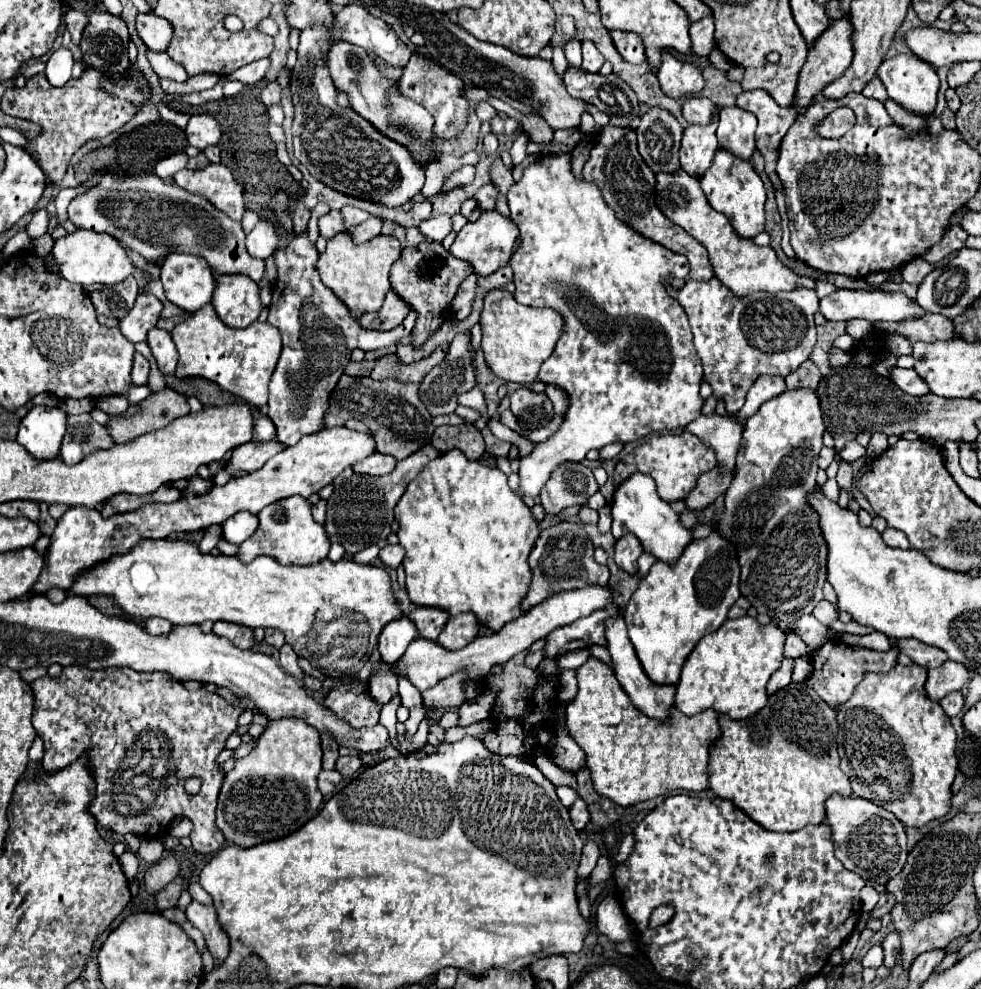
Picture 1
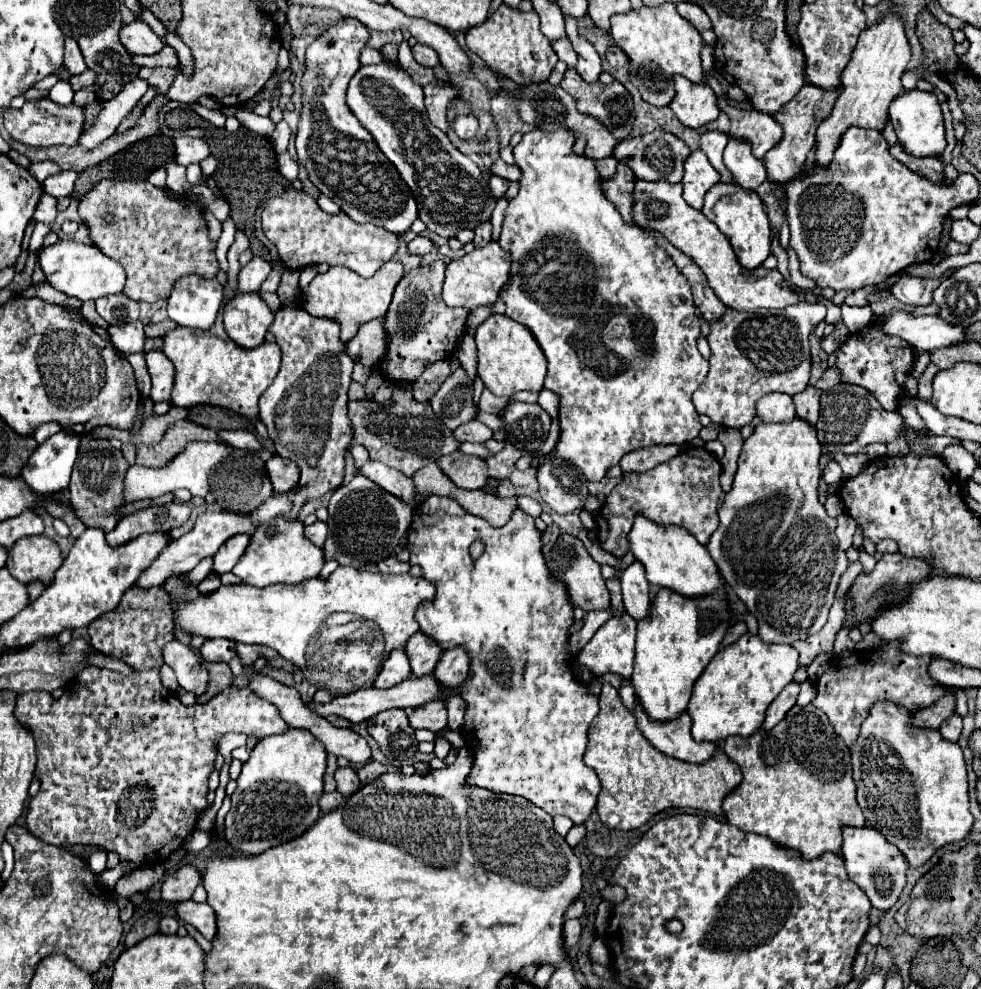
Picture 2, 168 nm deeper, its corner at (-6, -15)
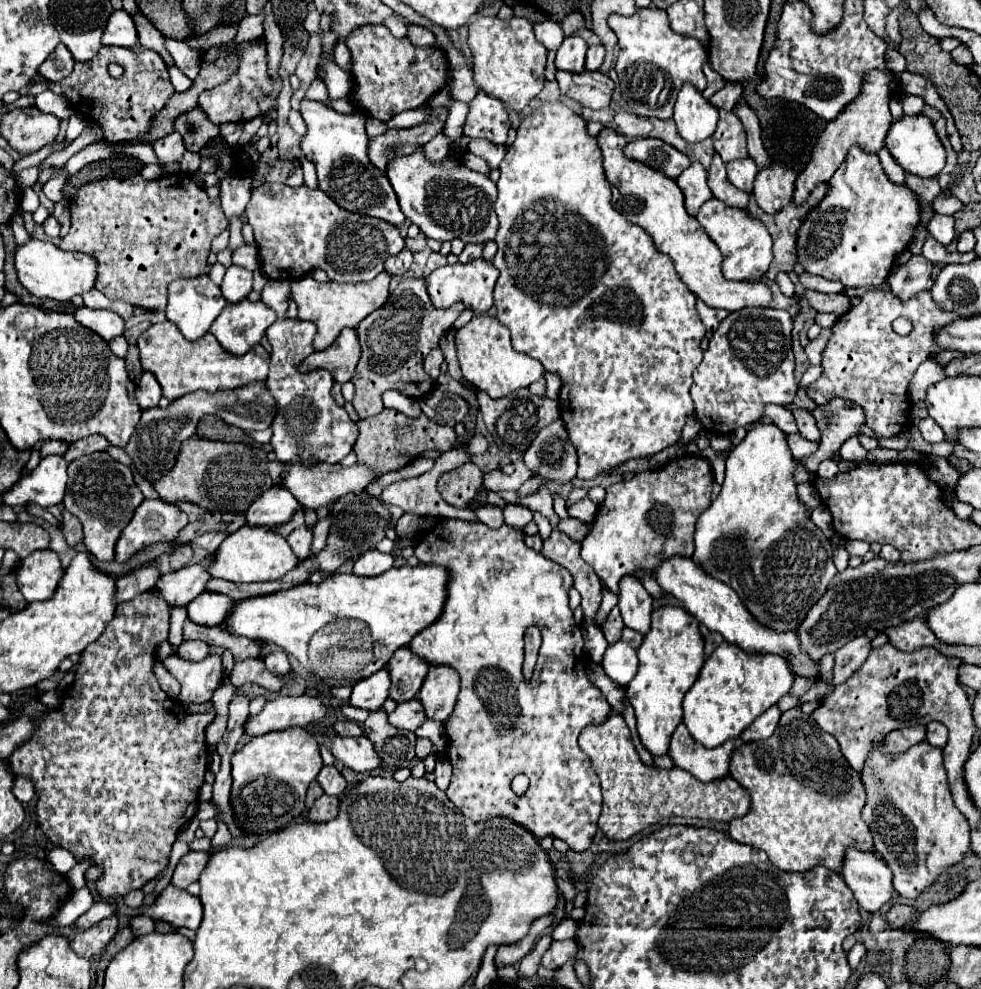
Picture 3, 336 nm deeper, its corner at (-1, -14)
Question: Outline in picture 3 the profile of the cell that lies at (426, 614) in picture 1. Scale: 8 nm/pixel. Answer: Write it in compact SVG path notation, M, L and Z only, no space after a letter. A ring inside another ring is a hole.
M409 646L399 648L389 660L389 674L391 674L389 698L397 702L415 698L427 676L427 670L429 670L427 660L415 656Z

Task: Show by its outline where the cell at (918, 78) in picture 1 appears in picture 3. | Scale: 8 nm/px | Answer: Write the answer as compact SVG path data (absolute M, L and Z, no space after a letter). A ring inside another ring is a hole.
M905 114L899 120L895 120L887 132L885 146L889 148L889 152L897 160L897 164L905 172L911 172L915 176L921 176L921 178L939 176L939 172L945 166L945 148L943 148L939 136L935 134L935 124L925 114L915 114L915 116Z

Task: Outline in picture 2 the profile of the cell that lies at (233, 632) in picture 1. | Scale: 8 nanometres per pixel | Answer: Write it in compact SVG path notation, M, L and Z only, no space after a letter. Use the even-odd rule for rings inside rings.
M228 639L204 641L204 645L200 647L200 657L204 661L210 661L210 663L230 661L232 657L236 657L236 643L228 641Z

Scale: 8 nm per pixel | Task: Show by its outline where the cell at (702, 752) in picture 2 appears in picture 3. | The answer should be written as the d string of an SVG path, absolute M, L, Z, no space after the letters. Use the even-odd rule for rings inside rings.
M679 724L671 736L669 744L669 758L675 762L675 766L691 772L699 780L715 780L729 774L727 766L731 760L731 754L735 746L739 746L741 740L725 742L717 748L705 748L699 746L691 734L687 734L685 724Z

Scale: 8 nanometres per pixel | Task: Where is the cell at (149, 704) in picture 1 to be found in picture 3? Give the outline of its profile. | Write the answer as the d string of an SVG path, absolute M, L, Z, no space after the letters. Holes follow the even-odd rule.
M147 590L147 592L139 594L139 596L135 596L133 600L121 602L119 610L115 610L115 618L107 624L107 630L103 630L103 634L81 652L81 662L79 662L79 668L75 672L75 682L67 690L61 706L59 708L49 708L49 706L45 706L39 700L31 700L25 706L21 706L19 710L15 710L15 718L29 716L29 720L35 726L33 736L25 744L21 744L19 748L13 750L9 762L11 762L11 768L13 768L15 774L31 778L33 784L35 784L35 792L37 792L37 806L35 806L37 824L43 830L45 838L51 840L55 846L67 848L69 852L73 852L73 856L77 860L81 860L85 856L91 856L95 860L95 864L99 864L103 868L103 876L97 882L97 890L99 890L99 894L103 898L125 896L127 892L145 886L149 880L153 880L157 874L161 874L167 868L169 852L171 852L173 842L177 840L177 834L197 814L199 788L205 782L205 772L207 772L205 728L213 722L215 710L197 712L197 714L183 714L183 710L179 710L179 706L175 706L175 702L171 702L171 710L163 708L165 704L163 704L163 700L159 696L165 696L165 692L159 688L159 682L157 682L157 678L153 674L153 666L155 666L155 660L157 660L157 646L161 642L165 642L167 636L169 636L169 606L167 606L167 602L165 602L165 598L161 594L157 594L155 590Z

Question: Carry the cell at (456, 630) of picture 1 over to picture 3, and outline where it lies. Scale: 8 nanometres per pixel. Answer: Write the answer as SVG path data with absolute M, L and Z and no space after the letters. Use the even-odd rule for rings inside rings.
M431 666L419 690L419 700L427 710L429 720L445 722L453 712L459 694L459 674L451 666Z

